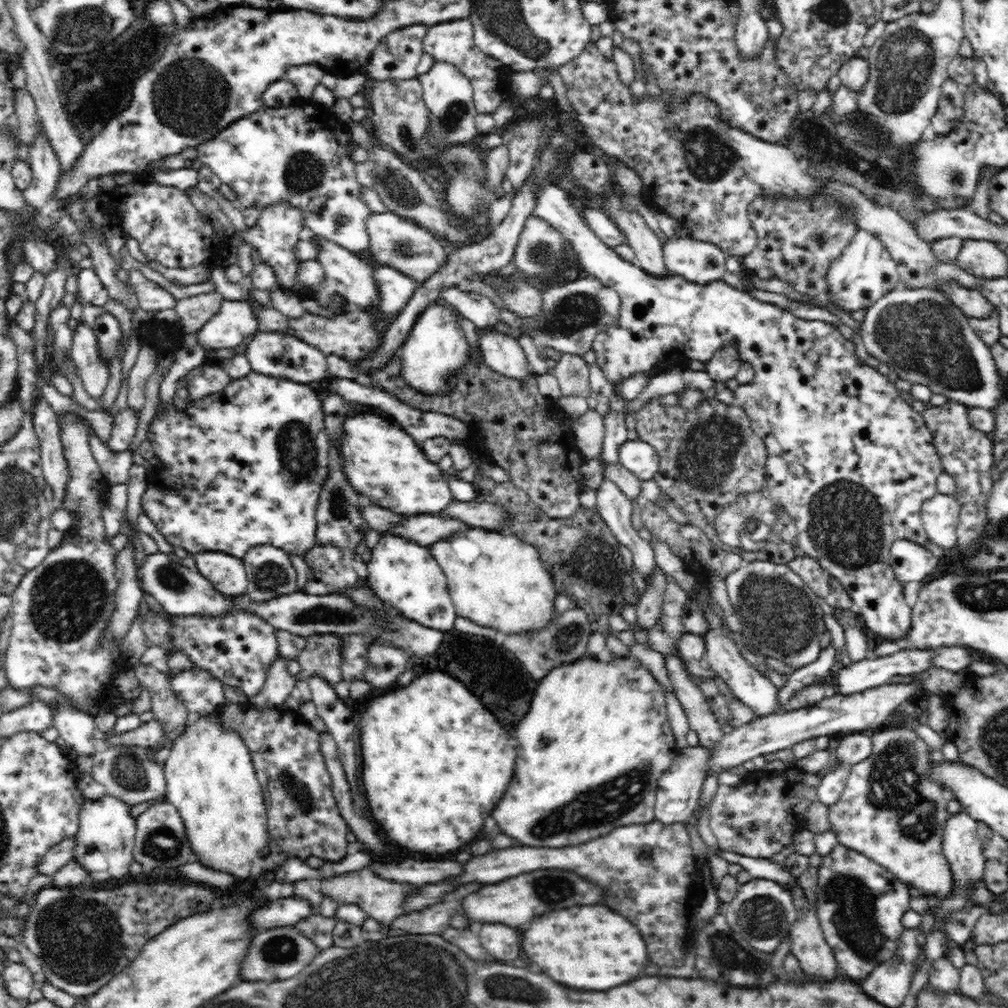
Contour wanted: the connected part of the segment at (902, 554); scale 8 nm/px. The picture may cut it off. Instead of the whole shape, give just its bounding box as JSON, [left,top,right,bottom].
[890,540,939,586]

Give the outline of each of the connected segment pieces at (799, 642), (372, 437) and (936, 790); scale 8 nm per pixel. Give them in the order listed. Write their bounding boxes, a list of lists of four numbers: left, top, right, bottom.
[[725,560,826,669],[340,414,453,514],[828,726,953,902]]

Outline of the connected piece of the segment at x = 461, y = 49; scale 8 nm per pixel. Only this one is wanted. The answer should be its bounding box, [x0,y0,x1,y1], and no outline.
[423,18,513,114]

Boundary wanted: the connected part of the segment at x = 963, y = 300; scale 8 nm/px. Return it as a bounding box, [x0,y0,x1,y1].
[938,282,994,318]

